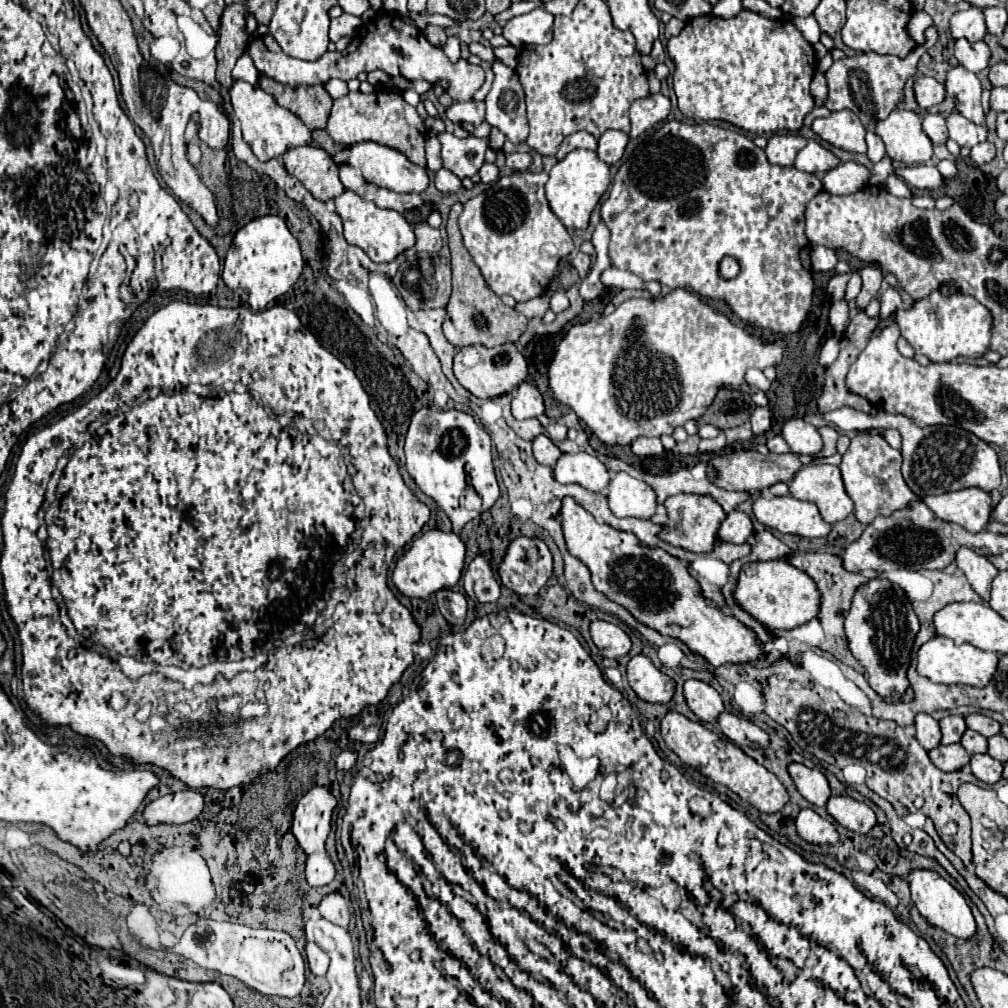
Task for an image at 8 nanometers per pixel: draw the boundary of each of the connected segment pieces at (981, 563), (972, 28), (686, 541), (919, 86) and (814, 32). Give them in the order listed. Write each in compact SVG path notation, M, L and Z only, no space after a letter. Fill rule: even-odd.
M960 547L958 555L956 555L956 565L964 571L968 583L972 585L972 589L988 603L990 601L990 589L992 589L992 581L998 575L998 569L982 555L976 555L972 549L968 547Z
M970 7L968 11L958 11L952 15L950 21L950 33L954 39L968 39L970 43L974 41L982 41L986 35L986 23L984 23L984 15L982 9Z
M680 493L680 495L668 497L664 507L668 511L670 525L664 527L660 537L664 537L666 543L694 551L694 553L710 553L712 551L712 545L716 543L718 525L726 517L726 513L722 511L722 507L718 505L718 501L714 497L696 495L696 493Z
M922 75L914 79L914 95L916 95L918 107L926 109L926 107L938 105L946 97L946 91L944 91L944 85L940 85L934 77Z
M810 15L810 17L794 17L792 23L800 29L800 33L804 35L806 41L810 41L810 43L820 41L820 33L822 33L822 31L820 31L820 25L818 25L818 21L814 19L814 15Z

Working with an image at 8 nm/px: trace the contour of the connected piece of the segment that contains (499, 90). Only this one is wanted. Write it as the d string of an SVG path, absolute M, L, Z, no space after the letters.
M498 60L492 63L494 83L486 95L486 121L498 127L512 143L522 143L528 137L524 91L518 75L512 71L500 71Z

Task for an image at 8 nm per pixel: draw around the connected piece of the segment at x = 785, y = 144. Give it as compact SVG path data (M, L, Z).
M772 135L766 145L766 157L774 165L792 165L796 153L806 145L802 135Z

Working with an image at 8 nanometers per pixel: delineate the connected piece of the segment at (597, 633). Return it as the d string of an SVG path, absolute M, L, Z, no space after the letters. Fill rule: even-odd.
M592 621L590 635L604 657L622 657L632 649L632 641L624 629L606 621Z

